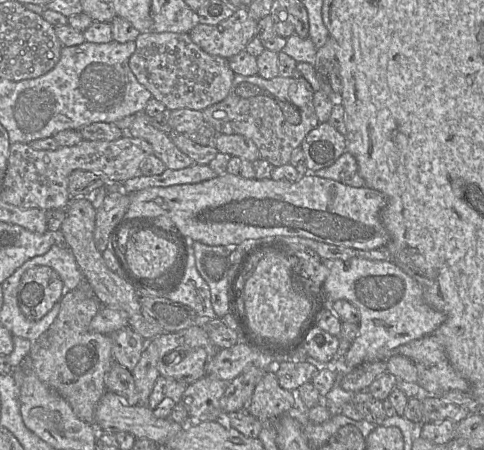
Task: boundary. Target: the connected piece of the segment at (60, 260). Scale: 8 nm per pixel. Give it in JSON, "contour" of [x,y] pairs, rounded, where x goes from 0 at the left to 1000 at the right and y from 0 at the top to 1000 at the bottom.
{"contour":[[[116,540],[103,556],[83,569],[68,571],[48,584],[45,600],[79,591],[99,591],[110,596],[132,629],[134,644],[161,640],[174,627],[174,609],[161,591],[161,584],[145,558],[130,540]]]}

